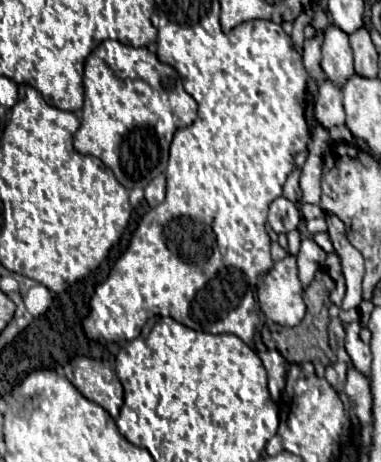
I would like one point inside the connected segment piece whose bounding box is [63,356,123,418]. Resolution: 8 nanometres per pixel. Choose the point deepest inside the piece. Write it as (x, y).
(96, 382)

